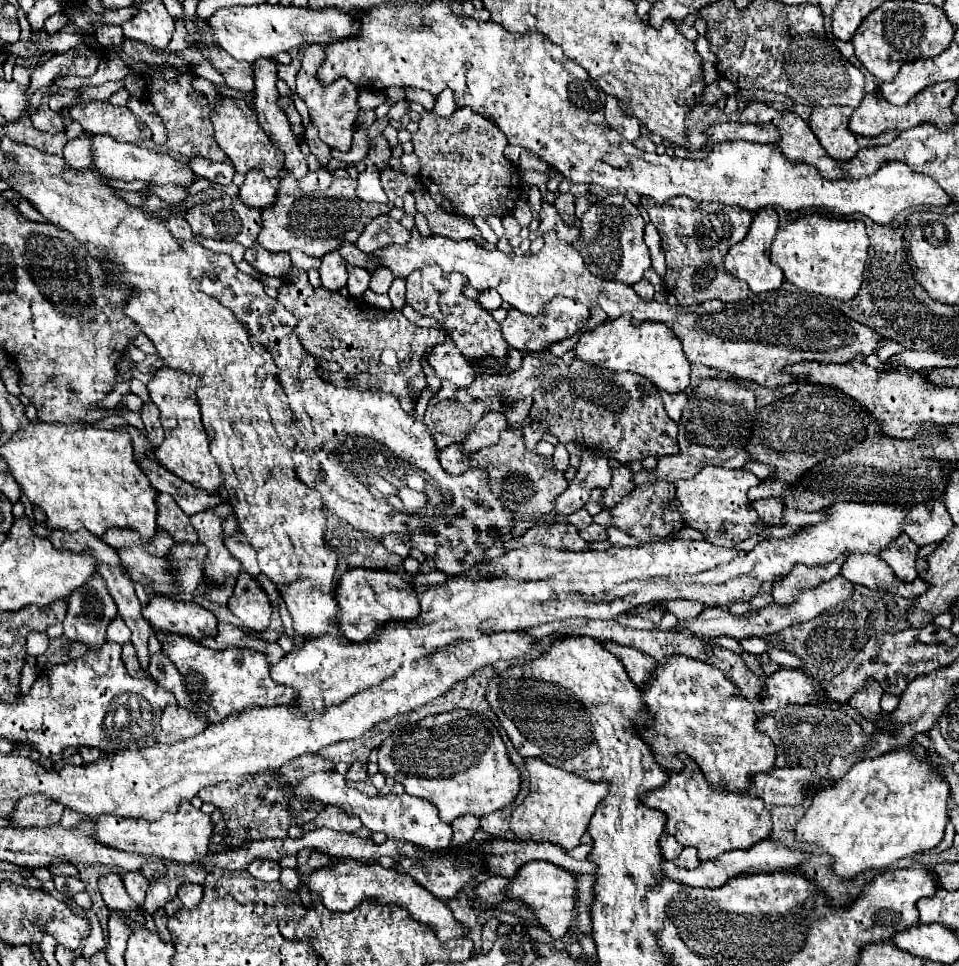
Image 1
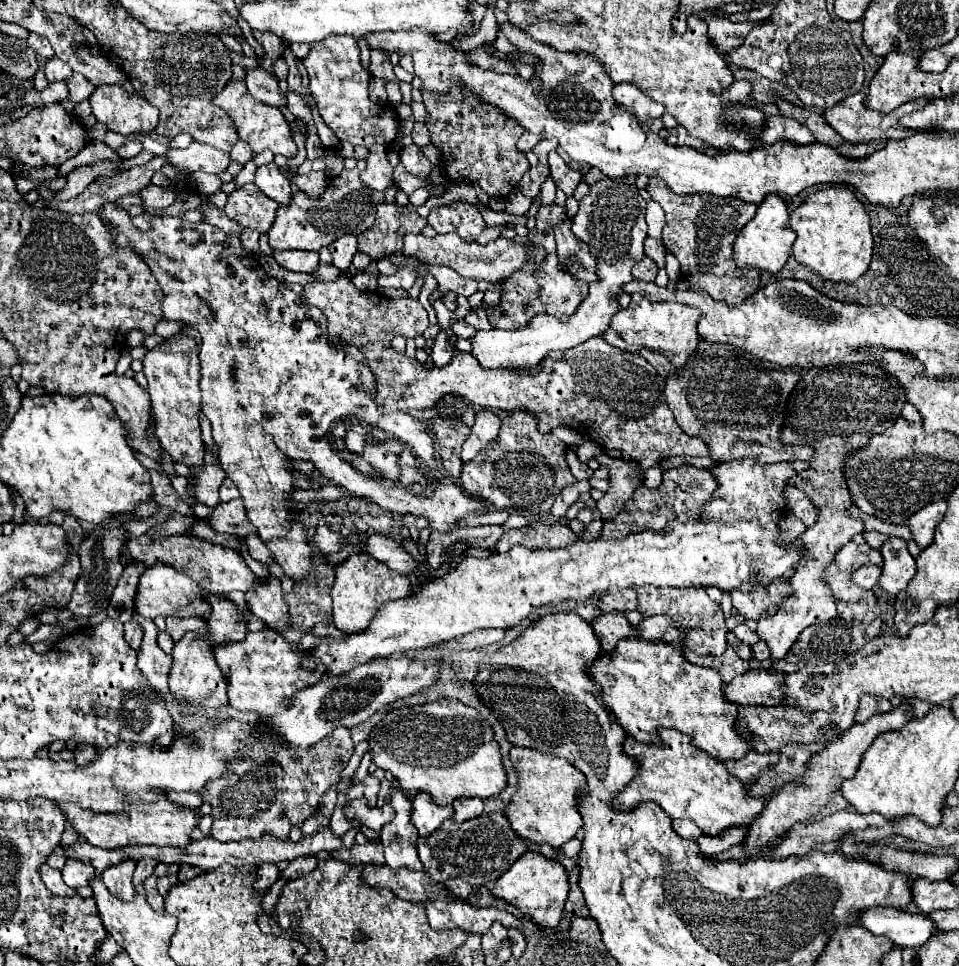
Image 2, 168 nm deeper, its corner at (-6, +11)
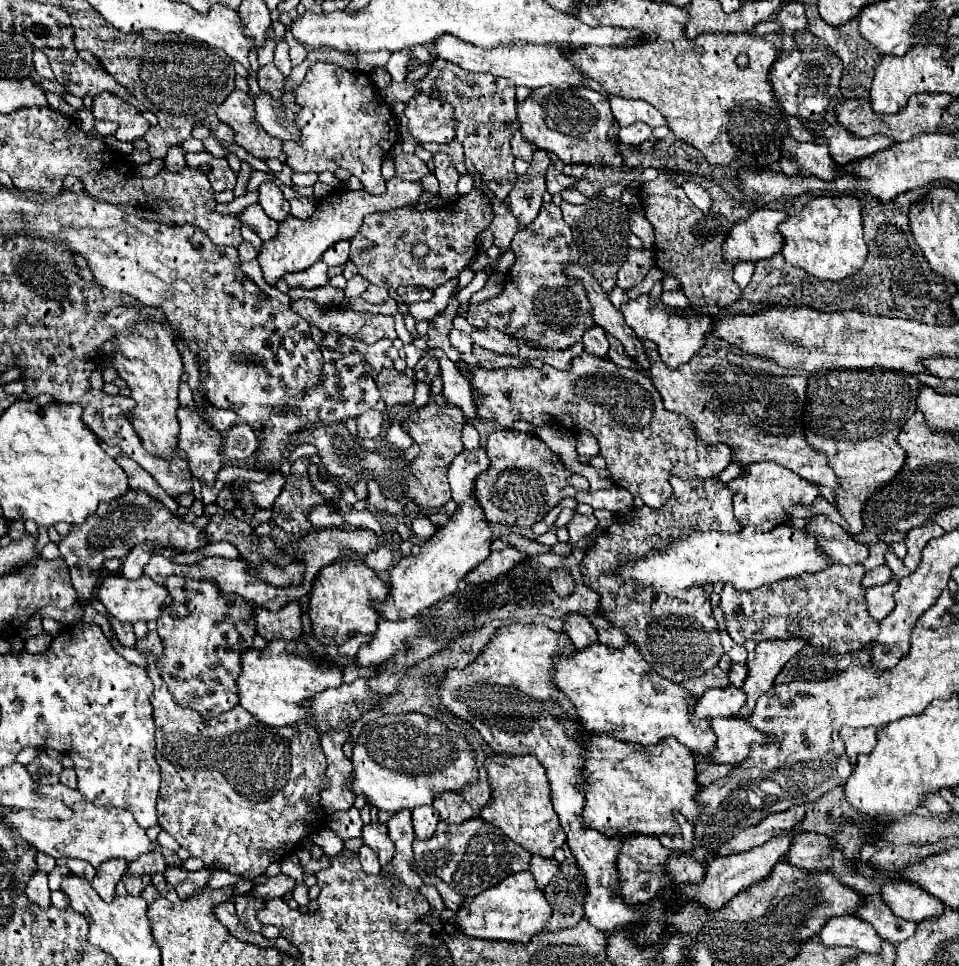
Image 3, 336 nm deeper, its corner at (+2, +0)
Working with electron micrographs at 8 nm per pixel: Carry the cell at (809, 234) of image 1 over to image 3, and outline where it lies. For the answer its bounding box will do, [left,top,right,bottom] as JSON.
[778,194,868,282]

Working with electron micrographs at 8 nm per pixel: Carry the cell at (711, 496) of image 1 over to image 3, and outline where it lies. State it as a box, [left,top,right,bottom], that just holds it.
[728,462,820,530]

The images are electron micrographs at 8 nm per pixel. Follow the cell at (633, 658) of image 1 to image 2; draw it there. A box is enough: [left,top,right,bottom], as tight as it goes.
[592,613,636,653]

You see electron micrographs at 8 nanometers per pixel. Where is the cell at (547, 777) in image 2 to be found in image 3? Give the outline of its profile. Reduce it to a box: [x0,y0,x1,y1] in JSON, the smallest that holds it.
[480,754,566,858]

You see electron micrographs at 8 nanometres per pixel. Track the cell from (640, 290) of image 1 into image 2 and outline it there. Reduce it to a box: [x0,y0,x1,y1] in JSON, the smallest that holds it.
[632,257,658,281]

